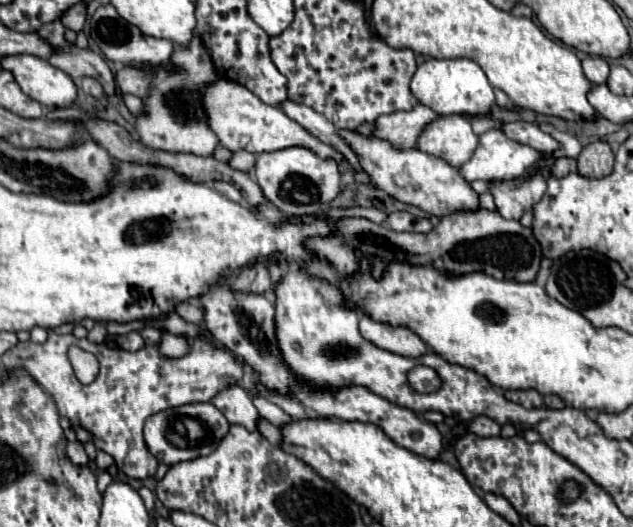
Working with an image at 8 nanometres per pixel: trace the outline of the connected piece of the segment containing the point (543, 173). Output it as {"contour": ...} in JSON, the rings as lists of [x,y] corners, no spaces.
{"contour":[[[542,155],[538,159],[540,169],[528,179],[508,179],[502,183],[492,183],[490,193],[496,203],[496,211],[504,219],[520,219],[524,211],[530,211],[546,193],[546,181],[550,179],[550,171],[554,165],[554,157]]]}

